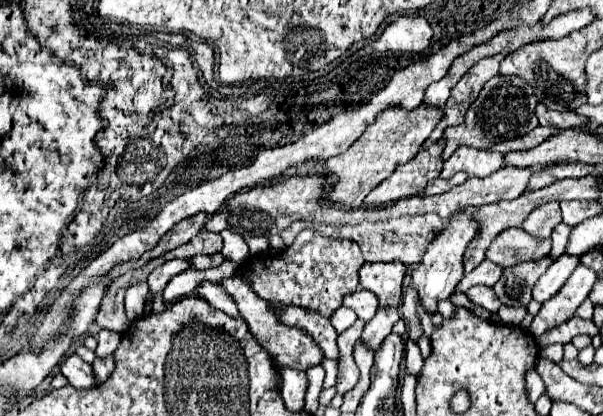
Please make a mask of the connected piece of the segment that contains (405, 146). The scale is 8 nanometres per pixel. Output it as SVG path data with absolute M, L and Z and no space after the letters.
M424 105L404 111L404 109L388 109L376 117L376 121L362 133L358 141L354 141L344 153L326 159L326 169L332 173L334 183L328 189L328 201L348 205L350 209L358 209L364 201L364 197L390 173L398 167L408 163L422 145L424 139L432 133L432 129L438 125L442 115L442 109L428 109Z

